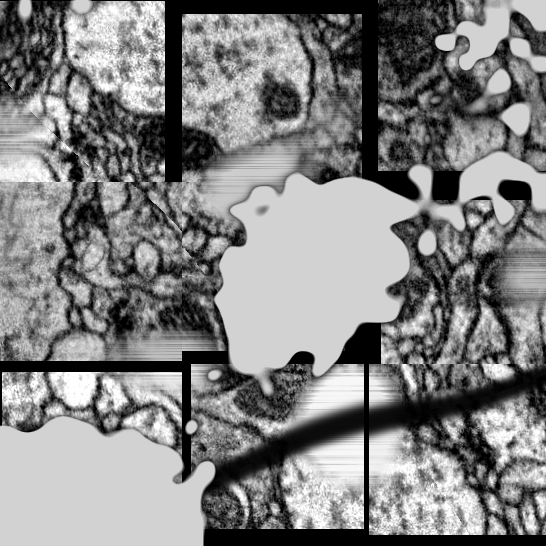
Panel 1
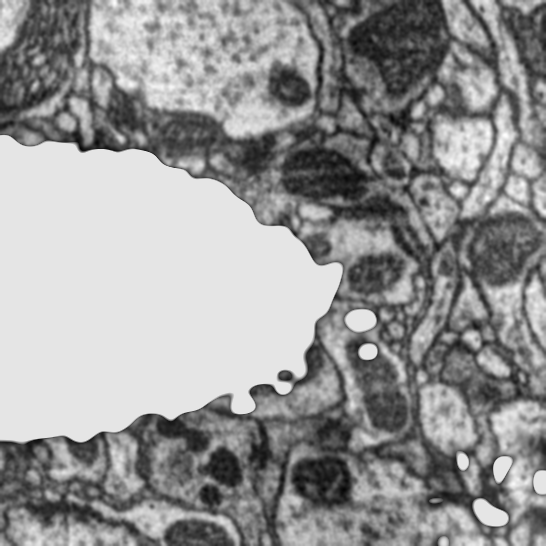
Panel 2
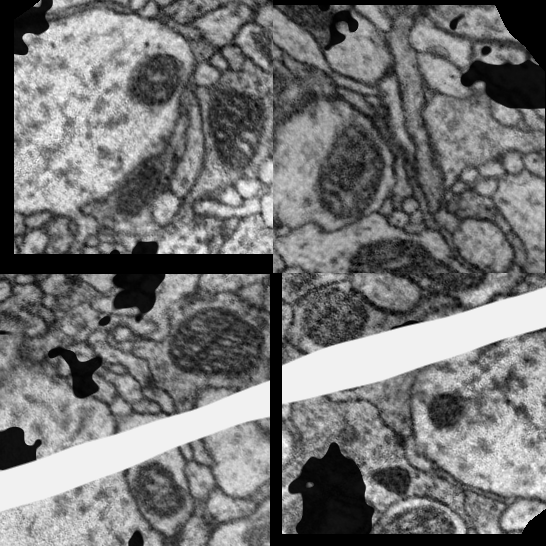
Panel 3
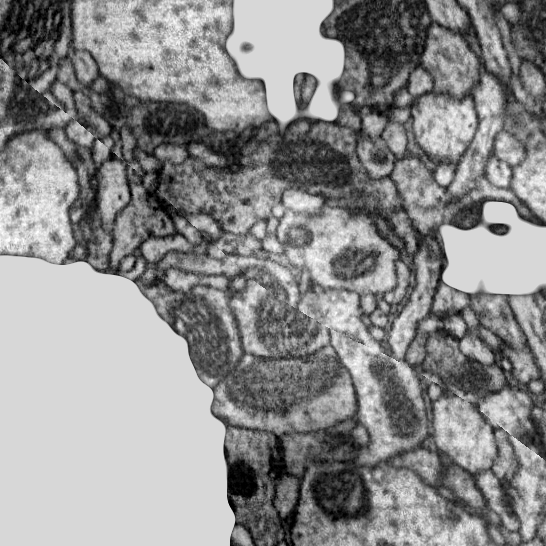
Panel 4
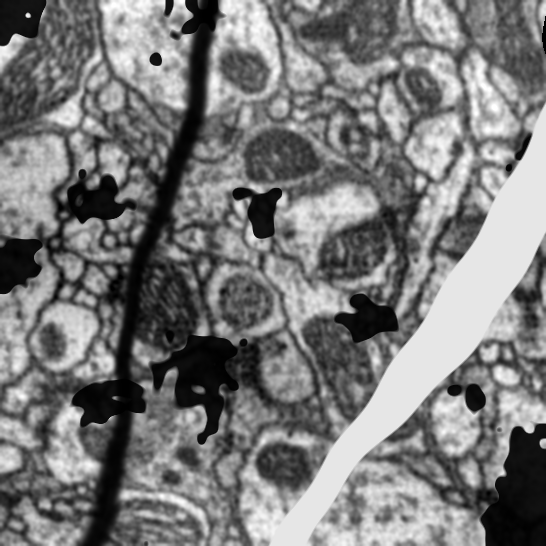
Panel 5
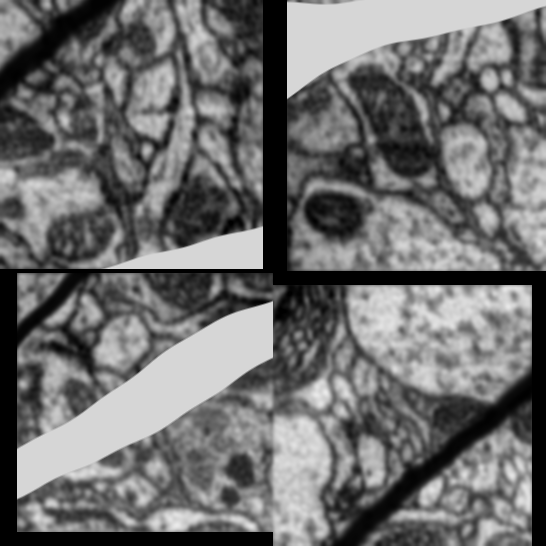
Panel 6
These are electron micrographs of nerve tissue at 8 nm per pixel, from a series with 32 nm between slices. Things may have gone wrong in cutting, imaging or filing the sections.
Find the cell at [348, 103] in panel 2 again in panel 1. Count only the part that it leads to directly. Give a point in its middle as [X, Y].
[343, 131]

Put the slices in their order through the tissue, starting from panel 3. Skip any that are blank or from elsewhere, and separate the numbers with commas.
3, 5, 6, 1, 2, 4

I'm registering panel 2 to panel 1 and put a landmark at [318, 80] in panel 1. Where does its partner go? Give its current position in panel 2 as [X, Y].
[326, 67]

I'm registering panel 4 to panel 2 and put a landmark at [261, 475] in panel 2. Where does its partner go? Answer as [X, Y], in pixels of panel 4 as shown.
[277, 487]

